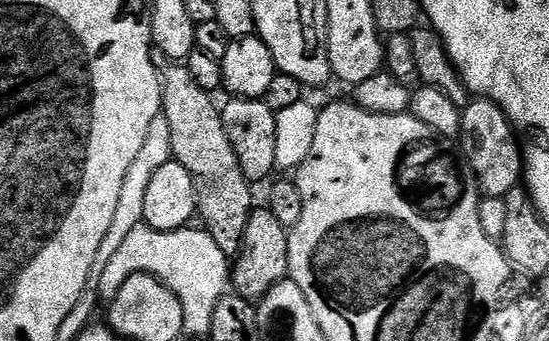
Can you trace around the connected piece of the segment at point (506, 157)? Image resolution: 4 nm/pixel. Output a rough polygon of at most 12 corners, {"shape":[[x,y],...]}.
{"shape":[[481,96],[462,110],[460,149],[481,193],[524,178],[510,117]]}

